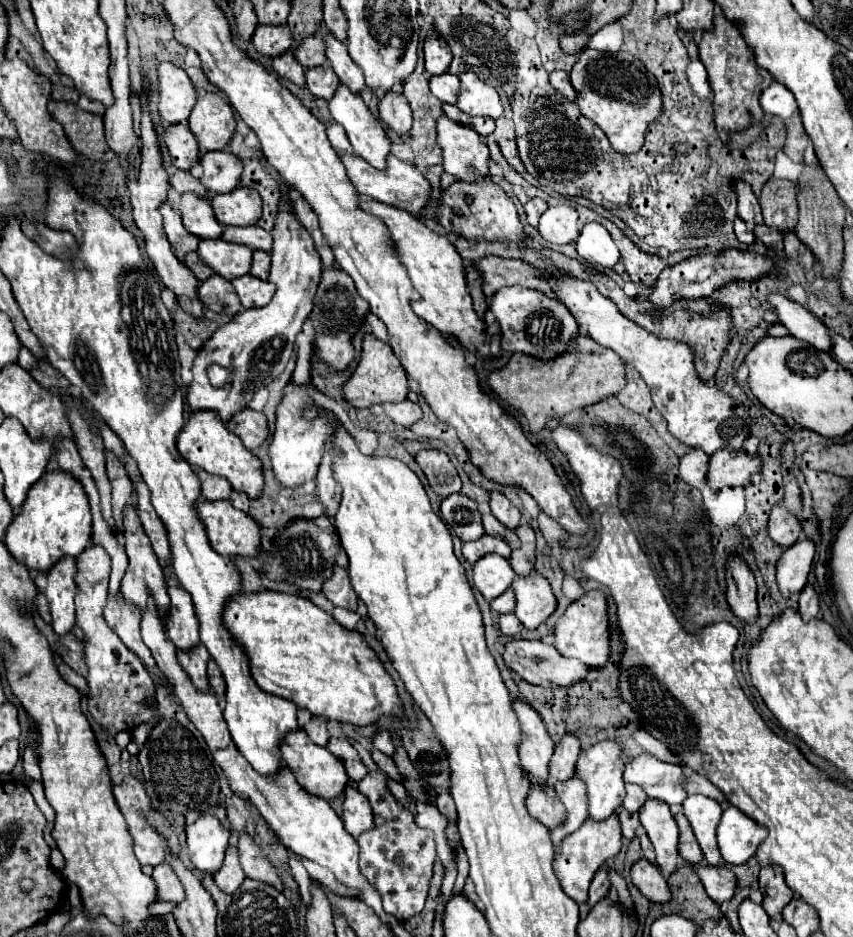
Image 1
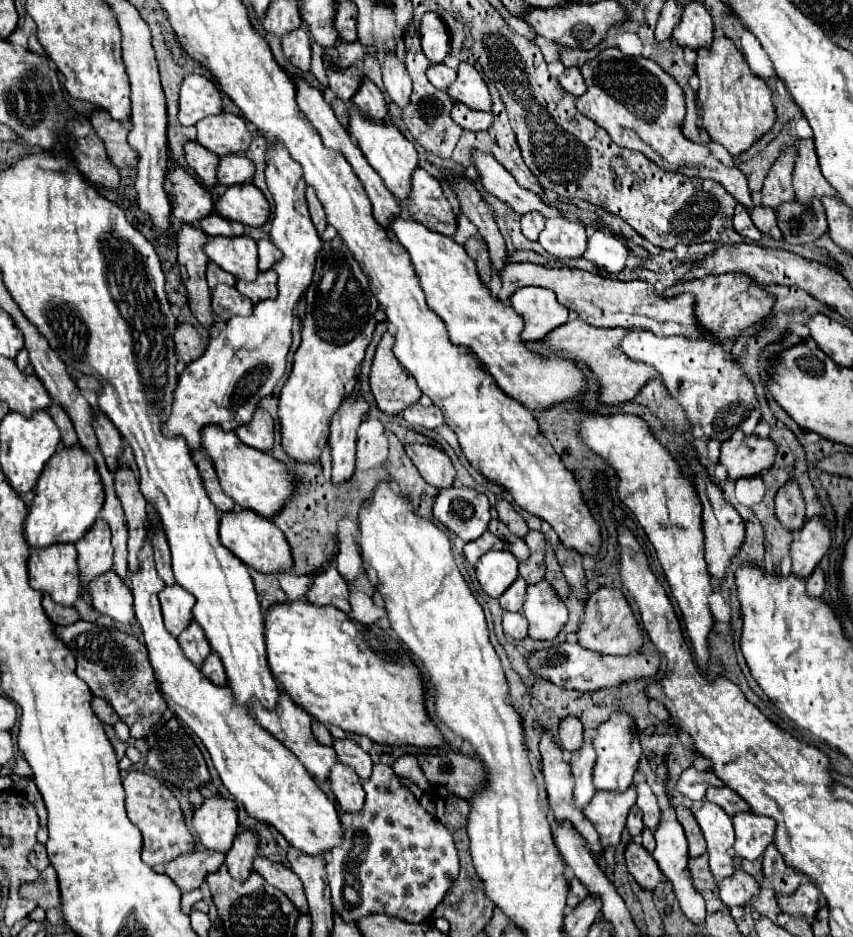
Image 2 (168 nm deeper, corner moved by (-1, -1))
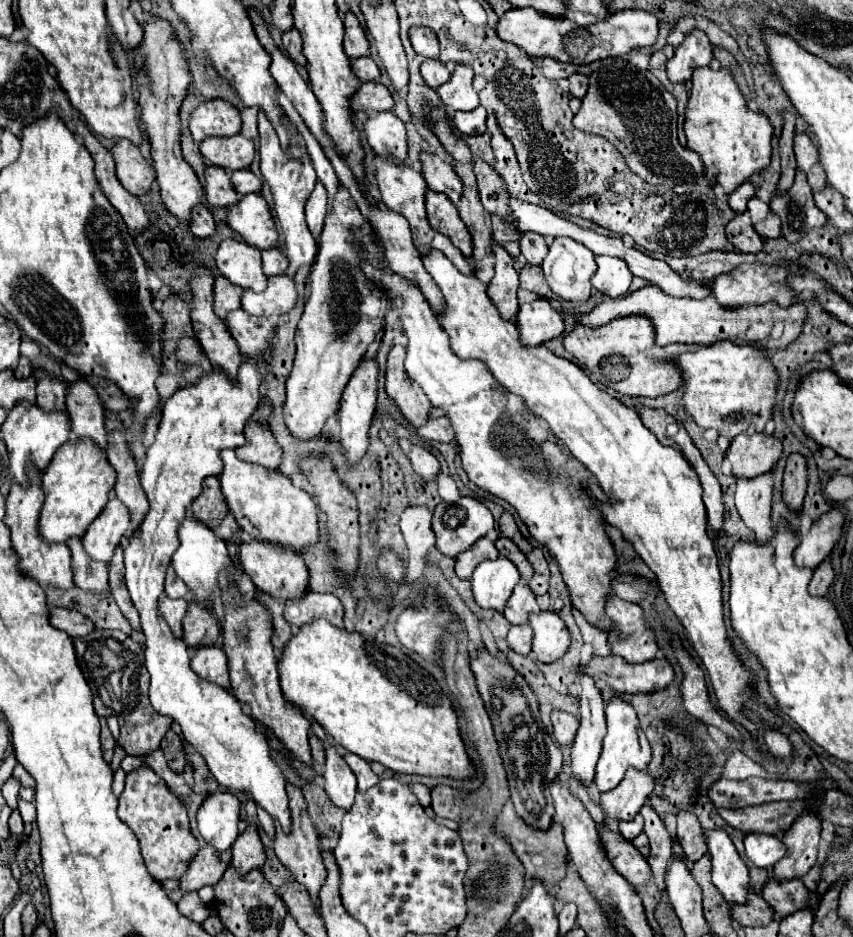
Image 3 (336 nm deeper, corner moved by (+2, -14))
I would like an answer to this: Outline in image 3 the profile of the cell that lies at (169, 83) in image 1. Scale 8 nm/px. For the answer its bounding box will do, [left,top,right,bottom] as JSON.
[190,100,240,144]

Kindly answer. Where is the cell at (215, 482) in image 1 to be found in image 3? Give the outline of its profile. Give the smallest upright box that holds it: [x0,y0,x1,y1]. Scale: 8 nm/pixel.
[190,476,228,530]

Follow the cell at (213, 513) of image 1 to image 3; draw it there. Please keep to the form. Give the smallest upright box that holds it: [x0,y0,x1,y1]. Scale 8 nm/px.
[238,538,308,600]

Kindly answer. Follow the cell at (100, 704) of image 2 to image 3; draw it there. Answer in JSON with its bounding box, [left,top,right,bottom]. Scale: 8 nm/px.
[100,718,116,762]

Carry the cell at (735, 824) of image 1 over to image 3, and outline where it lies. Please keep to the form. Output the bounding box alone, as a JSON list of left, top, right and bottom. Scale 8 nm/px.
[744,832,784,868]

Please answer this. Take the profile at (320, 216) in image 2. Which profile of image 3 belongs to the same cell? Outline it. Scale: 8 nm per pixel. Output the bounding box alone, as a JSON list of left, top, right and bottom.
[306,182,328,238]

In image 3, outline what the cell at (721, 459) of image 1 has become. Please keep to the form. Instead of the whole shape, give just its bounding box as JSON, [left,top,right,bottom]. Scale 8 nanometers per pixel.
[726,428,782,478]

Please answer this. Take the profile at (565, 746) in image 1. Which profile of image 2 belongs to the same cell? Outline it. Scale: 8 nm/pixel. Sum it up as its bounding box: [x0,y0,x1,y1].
[559,717,583,753]

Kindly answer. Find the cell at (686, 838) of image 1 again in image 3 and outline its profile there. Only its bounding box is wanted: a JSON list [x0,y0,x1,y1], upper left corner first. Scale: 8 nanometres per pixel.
[676,810,708,864]

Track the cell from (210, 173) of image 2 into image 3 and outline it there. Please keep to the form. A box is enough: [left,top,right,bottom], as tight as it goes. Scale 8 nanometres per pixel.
[204,166,238,206]

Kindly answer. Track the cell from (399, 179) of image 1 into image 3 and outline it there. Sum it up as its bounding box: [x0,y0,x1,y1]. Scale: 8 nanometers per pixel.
[426,190,472,258]

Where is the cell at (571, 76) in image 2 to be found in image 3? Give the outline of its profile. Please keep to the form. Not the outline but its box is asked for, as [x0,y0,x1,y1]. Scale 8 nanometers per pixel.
[568,74,588,100]

